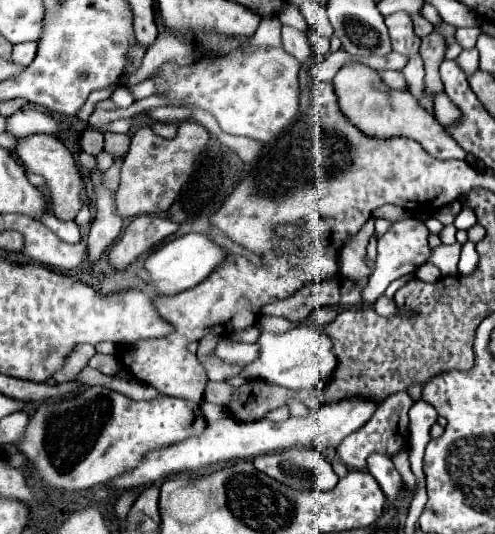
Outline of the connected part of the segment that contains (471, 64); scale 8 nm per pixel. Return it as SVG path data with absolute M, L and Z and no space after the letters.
M472 48L472 50L462 50L462 54L456 58L458 66L470 76L472 72L478 70L478 50Z

